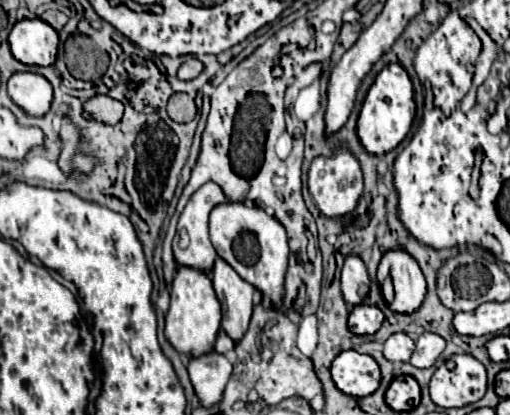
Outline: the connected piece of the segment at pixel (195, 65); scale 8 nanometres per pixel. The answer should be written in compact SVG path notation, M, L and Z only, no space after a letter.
M189 57L189 59L185 59L185 63L179 67L177 75L179 75L179 79L189 81L189 79L195 79L201 71L203 71L203 63L201 63L199 59L195 59L195 57Z

